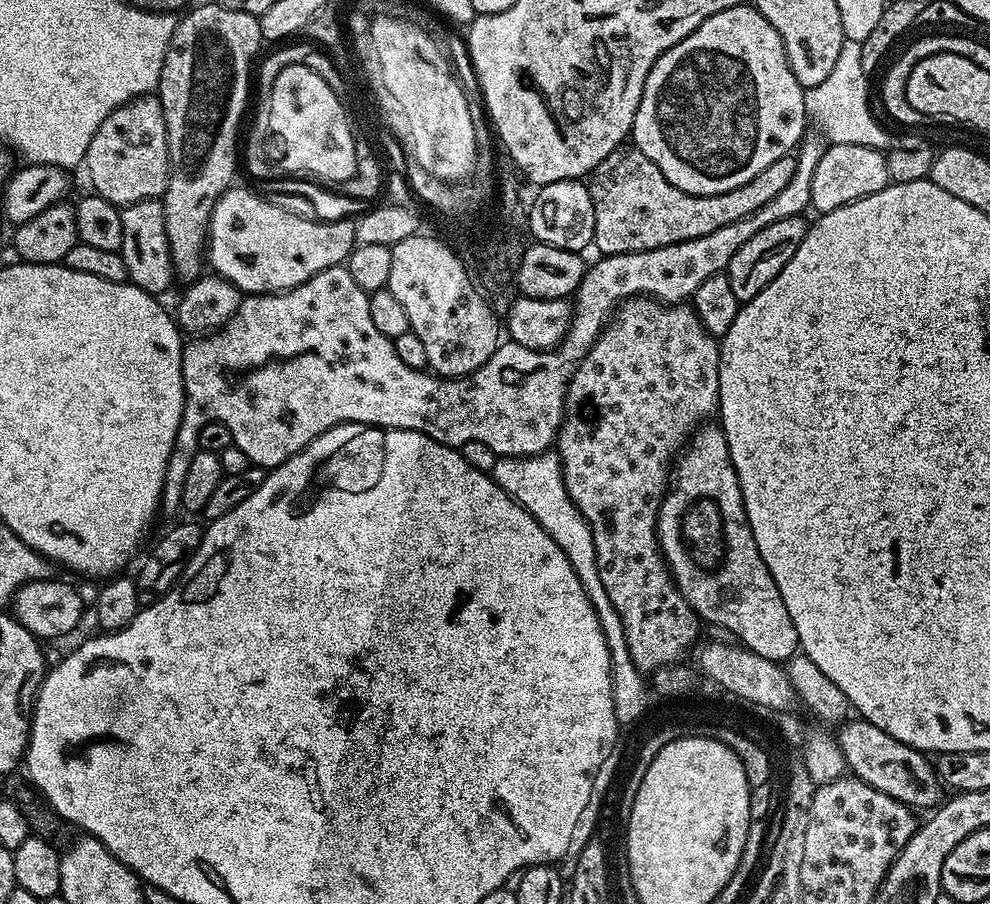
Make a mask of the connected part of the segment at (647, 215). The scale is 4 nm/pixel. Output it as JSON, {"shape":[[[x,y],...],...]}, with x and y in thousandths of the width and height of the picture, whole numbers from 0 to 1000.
{"shape":[[[624,163],[615,173],[608,175],[608,179],[604,179],[593,200],[596,219],[600,223],[600,274],[603,274],[603,280],[612,283],[629,279],[659,279],[669,272],[716,261],[728,250],[737,250],[737,246],[745,246],[762,237],[762,232],[774,228],[774,223],[778,223],[778,219],[785,217],[797,204],[798,197],[802,197],[803,187],[803,176],[794,171],[786,175],[786,179],[778,179],[778,184],[770,188],[770,192],[762,192],[758,201],[741,210],[733,210],[729,215],[702,217],[685,210],[685,206],[677,202],[669,192],[669,188],[665,188],[665,184],[661,184],[661,179],[657,179],[657,175],[653,175],[653,170],[645,168],[642,163]]]}

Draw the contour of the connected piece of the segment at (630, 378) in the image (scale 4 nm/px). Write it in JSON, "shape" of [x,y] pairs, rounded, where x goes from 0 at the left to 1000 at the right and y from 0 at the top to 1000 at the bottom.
{"shape":[[[658,330],[629,333],[574,425],[570,466],[560,496],[566,506],[572,542],[598,587],[604,639],[608,639],[608,649],[620,666],[624,684],[628,684],[636,728],[651,746],[688,733],[709,696],[707,683],[689,662],[667,611],[663,574],[685,501],[708,469],[724,459],[726,449],[727,382],[724,373],[711,364],[703,342],[691,334],[674,337]]]}

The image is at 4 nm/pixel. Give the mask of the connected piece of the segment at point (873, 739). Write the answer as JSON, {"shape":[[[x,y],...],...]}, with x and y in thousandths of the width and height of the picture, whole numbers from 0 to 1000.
{"shape":[[[864,795],[849,800],[848,811],[842,814],[853,835],[856,853],[871,866],[883,874],[891,874],[891,878],[899,878],[899,883],[916,889],[922,896],[944,895],[952,885],[952,868],[945,858],[942,842],[934,833],[915,825],[915,821],[907,821],[907,816],[895,812],[895,808],[887,808],[887,803],[878,796]]]}

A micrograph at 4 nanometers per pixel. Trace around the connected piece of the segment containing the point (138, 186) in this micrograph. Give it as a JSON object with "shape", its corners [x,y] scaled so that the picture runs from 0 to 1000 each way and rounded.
{"shape":[[[161,105],[137,106],[119,117],[99,139],[85,171],[92,211],[124,228],[165,218],[170,205],[170,145]]]}

